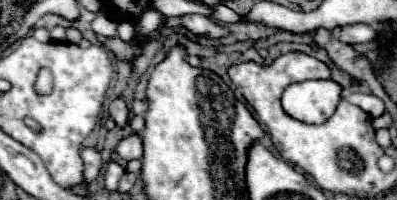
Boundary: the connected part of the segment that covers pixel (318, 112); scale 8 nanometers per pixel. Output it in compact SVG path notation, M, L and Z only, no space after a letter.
M331 79L303 81L303 83L293 83L285 89L281 105L289 117L311 125L321 125L333 115L339 97L341 97L341 87Z

